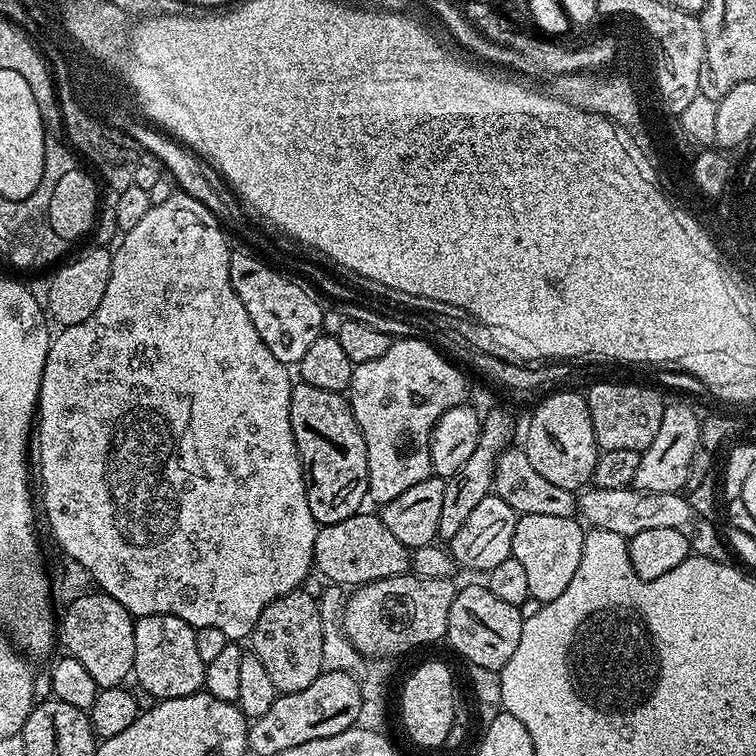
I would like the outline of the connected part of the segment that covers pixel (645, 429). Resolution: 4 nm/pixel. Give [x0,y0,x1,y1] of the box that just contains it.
[586,384,666,453]

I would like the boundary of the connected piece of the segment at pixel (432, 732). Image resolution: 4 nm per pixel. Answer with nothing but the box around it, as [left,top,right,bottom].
[400,660,458,748]

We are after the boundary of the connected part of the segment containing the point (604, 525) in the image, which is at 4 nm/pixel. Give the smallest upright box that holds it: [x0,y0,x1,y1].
[578,486,693,538]

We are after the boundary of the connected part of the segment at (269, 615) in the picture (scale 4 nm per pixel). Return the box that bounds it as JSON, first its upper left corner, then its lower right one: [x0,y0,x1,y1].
[250,590,324,693]

